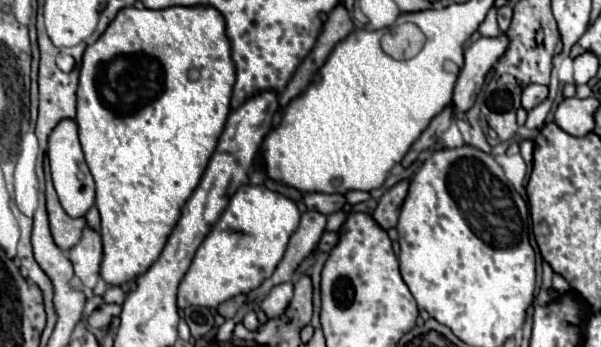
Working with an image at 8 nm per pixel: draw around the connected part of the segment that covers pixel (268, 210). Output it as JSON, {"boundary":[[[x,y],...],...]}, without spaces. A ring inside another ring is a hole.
{"boundary":[[[241,185],[199,245],[191,267],[179,285],[177,307],[217,307],[239,293],[251,293],[257,289],[273,275],[283,259],[299,217],[301,213],[297,205],[281,193],[269,191],[263,185]]]}

